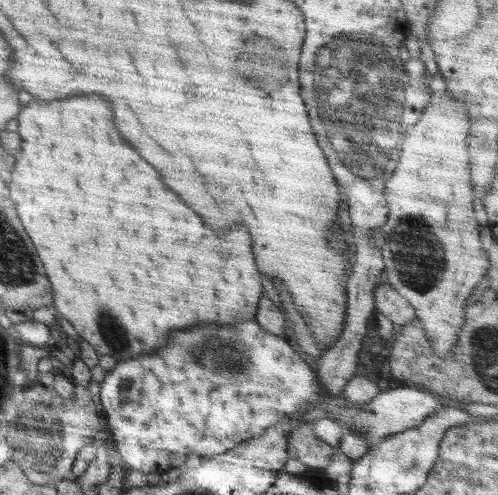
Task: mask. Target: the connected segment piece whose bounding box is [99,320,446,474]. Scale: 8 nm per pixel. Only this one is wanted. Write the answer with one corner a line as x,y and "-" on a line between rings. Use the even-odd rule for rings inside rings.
250,320
238,326
202,326
190,332
176,332
172,340
156,354
122,360
106,374
100,384
100,399
107,417
109,430
116,442
117,451
130,470
143,473
164,474
186,461
188,454
219,455
264,434
264,431
293,412
304,407
322,408
328,418
337,418
348,425
348,429
362,433
370,448
378,445
386,436
396,434
424,422
426,416
436,414
446,407
438,400
438,394
411,385
380,392
372,400
360,406
346,402
342,394
328,396
320,388
319,378
310,362
295,350
287,339
260,328
258,322
-
208,368
220,372
208,372

